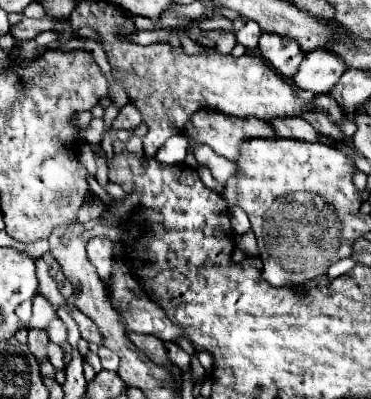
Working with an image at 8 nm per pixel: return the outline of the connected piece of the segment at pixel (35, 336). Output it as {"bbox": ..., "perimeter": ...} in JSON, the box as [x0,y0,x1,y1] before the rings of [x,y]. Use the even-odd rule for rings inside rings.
{"bbox":[27,329,49,363],"perimeter":[[[39,329],[29,331],[29,343],[27,345],[39,363],[47,359],[47,343],[49,343],[49,337],[45,331],[39,331]]]}

